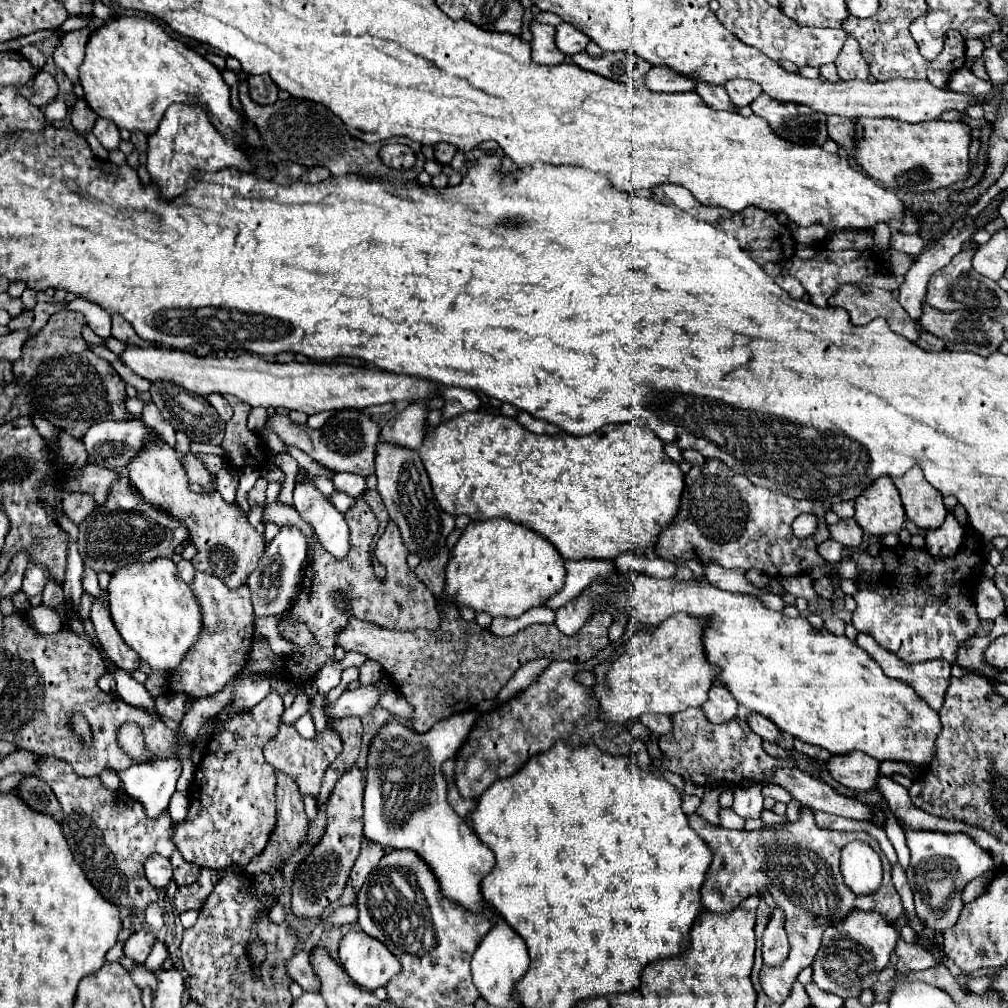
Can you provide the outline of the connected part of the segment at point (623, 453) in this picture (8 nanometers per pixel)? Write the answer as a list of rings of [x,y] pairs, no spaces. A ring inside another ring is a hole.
[[[469,411],[469,413],[457,415],[449,421],[441,421],[441,425],[435,431],[427,433],[425,443],[421,445],[419,453],[421,453],[423,465],[429,473],[435,499],[439,501],[443,511],[447,511],[449,515],[463,513],[463,515],[471,517],[473,521],[483,521],[483,519],[493,519],[493,517],[509,519],[509,521],[529,527],[531,531],[545,537],[549,543],[555,545],[555,549],[559,551],[559,555],[563,559],[571,559],[571,561],[581,561],[581,559],[609,559],[609,561],[613,561],[613,559],[617,559],[617,555],[621,555],[625,551],[633,551],[637,555],[647,555],[655,547],[659,533],[663,531],[663,525],[671,525],[671,521],[675,519],[675,513],[679,513],[679,497],[683,491],[683,477],[685,477],[681,473],[679,465],[665,455],[663,441],[659,437],[655,437],[655,433],[651,433],[651,429],[643,429],[633,423],[603,425],[603,429],[599,429],[591,435],[585,435],[585,437],[573,437],[567,433],[535,435],[535,433],[527,431],[525,427],[521,427],[517,423],[517,419],[513,419],[513,417],[493,415],[493,413],[483,413],[483,411]]]

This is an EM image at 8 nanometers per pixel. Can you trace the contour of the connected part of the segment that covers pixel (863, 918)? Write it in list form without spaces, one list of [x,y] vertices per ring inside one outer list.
[[[851,909],[843,921],[825,929],[823,943],[813,961],[813,981],[819,989],[835,993],[843,999],[859,997],[863,989],[875,985],[879,973],[887,967],[897,935],[897,929],[879,913]]]

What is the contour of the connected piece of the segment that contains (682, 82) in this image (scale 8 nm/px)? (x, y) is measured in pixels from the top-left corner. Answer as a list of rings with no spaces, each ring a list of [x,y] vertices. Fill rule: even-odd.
[[[651,67],[645,77],[645,87],[651,91],[691,91],[697,81],[691,81],[667,67]]]

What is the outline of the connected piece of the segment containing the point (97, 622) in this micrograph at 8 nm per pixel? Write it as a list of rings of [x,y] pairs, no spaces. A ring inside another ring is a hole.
[[[101,601],[93,603],[91,621],[93,621],[93,627],[97,631],[97,637],[103,645],[103,651],[107,653],[107,657],[119,669],[123,669],[127,673],[131,673],[133,669],[139,669],[139,655],[119,637],[113,621],[109,617],[109,611],[101,605]]]

